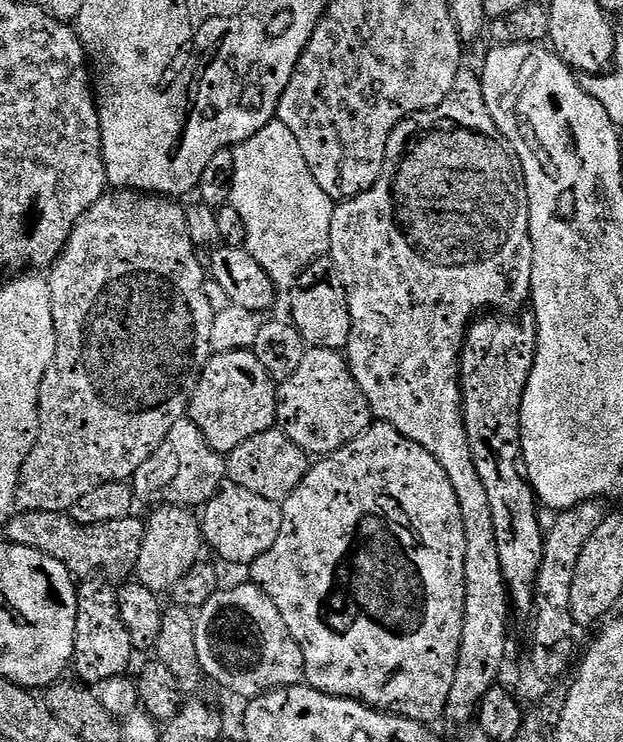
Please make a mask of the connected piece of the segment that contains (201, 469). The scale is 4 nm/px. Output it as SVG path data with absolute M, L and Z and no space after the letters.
M191 418L174 422L158 450L136 472L134 496L151 506L203 506L226 483L226 460L215 452Z

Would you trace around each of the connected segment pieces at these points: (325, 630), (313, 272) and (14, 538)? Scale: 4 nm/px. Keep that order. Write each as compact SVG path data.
M383 422L373 423L365 430L355 445L339 448L329 456L317 459L309 467L298 487L282 502L282 526L277 541L250 565L251 583L263 590L278 606L286 630L298 642L304 659L304 680L309 688L316 688L328 696L340 696L343 700L359 700L382 712L404 716L407 720L433 722L444 716L450 690L454 686L456 659L460 653L462 622L464 621L464 558L466 556L466 532L462 526L462 512L458 498L446 472L436 459L418 442L410 442L398 430Z
M325 254L308 265L296 279L290 295L292 295L290 323L298 330L308 348L325 348L335 352L347 349L352 329L350 306L346 290L342 286L342 278L334 266L331 255Z
M17 511L8 517L2 532L8 543L38 550L62 562L77 577L88 578L93 574L120 572L127 564L129 567L130 554L135 553L140 546L140 536L134 521L125 518L101 524L78 524L71 515L63 512Z

